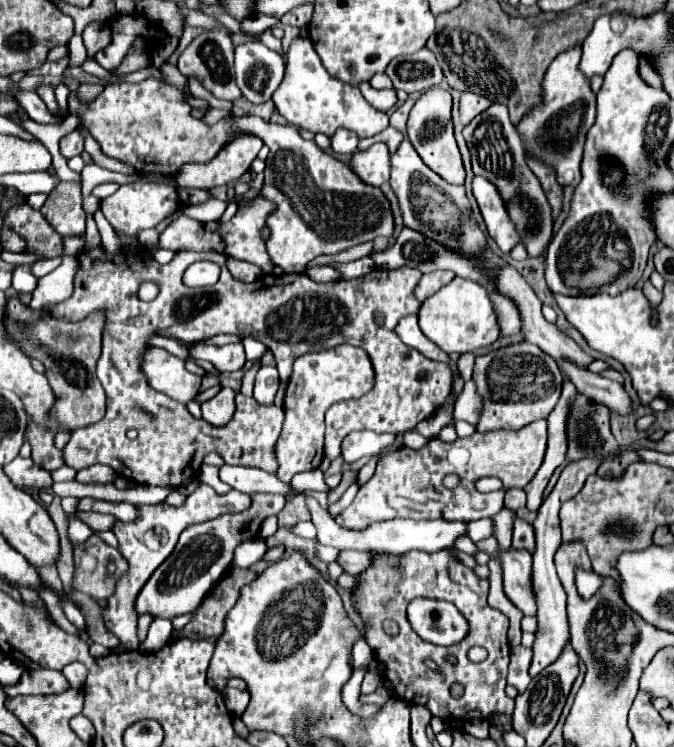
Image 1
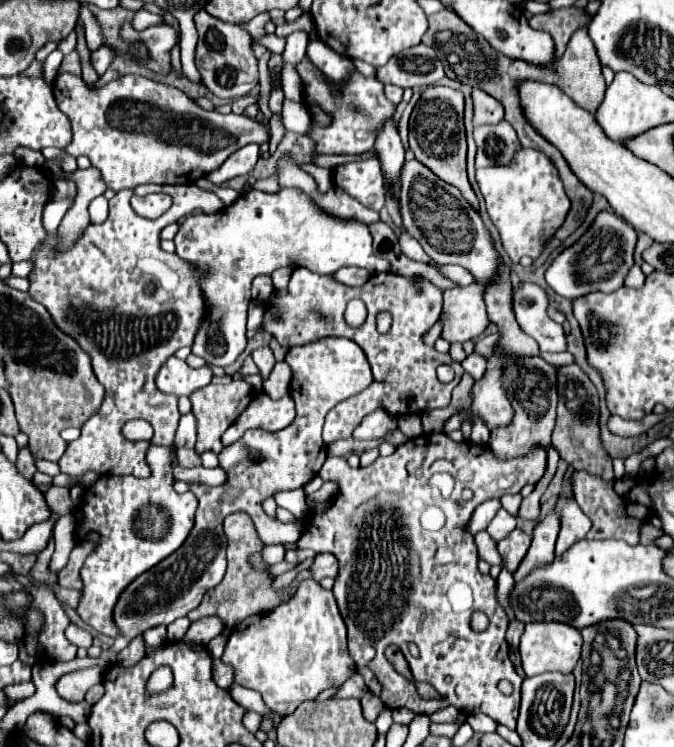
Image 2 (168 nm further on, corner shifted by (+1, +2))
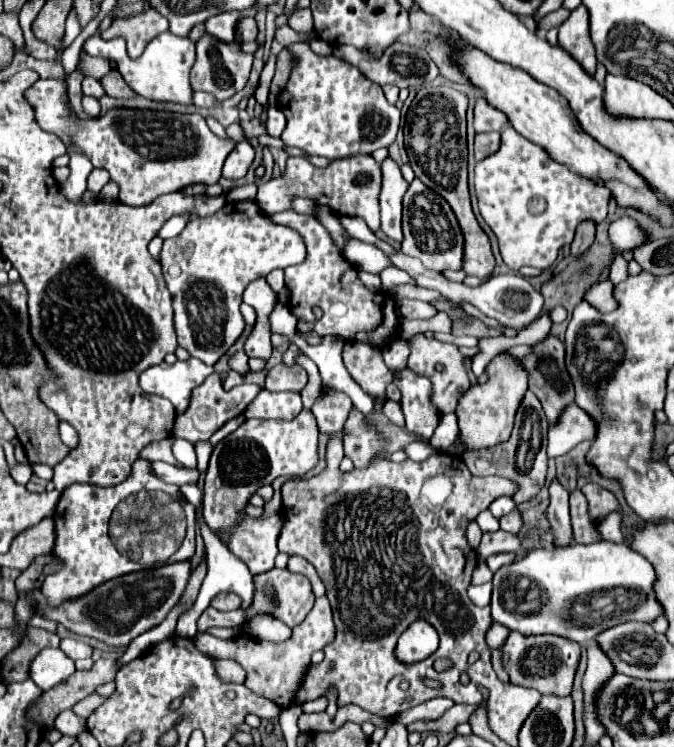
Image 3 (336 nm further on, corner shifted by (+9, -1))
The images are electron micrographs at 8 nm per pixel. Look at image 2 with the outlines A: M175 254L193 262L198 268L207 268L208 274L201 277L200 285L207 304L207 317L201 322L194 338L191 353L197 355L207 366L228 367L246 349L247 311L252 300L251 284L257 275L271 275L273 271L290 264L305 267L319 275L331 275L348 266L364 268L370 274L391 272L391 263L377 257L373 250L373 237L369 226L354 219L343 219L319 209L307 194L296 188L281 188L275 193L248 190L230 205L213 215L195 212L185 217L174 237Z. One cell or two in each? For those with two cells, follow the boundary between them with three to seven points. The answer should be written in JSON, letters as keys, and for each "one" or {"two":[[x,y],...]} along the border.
{"A":"one"}

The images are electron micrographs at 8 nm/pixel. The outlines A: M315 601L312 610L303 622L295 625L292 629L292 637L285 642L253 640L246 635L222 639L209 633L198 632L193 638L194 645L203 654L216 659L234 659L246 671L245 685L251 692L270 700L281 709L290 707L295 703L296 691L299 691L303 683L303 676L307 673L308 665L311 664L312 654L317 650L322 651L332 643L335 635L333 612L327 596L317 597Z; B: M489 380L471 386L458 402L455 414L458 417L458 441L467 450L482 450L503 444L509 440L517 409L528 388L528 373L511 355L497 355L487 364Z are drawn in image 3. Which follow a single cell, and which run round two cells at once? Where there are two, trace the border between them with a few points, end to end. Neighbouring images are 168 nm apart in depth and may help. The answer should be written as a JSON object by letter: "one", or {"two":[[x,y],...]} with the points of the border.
{"A":"one","B":"one"}

